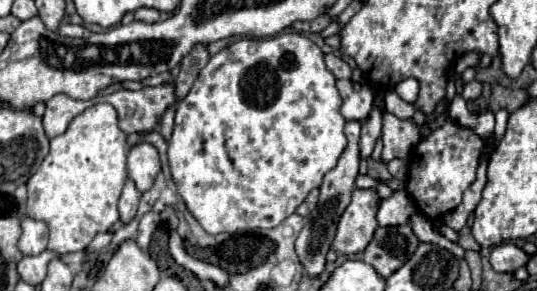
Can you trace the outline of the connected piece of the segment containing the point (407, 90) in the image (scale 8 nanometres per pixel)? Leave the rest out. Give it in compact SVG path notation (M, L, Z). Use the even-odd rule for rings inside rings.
M409 78L409 80L403 80L401 84L397 84L395 92L397 92L405 102L415 102L417 92L419 92L419 84L417 84L417 80Z

